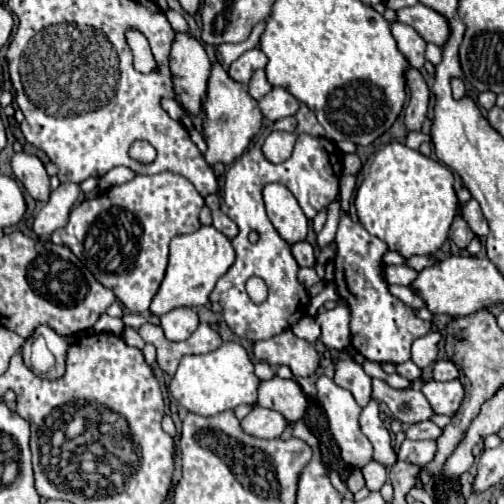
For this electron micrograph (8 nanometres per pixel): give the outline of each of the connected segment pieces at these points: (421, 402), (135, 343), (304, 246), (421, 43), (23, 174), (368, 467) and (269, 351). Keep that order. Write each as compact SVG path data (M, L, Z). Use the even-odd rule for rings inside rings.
M372 379L372 387L374 387L374 393L372 393L374 399L384 401L390 407L392 417L406 425L426 421L436 415L436 413L432 413L432 407L428 405L428 399L424 397L424 393L416 387L398 391L398 389L388 387L380 379Z
M126 327L124 329L124 333L122 333L122 339L128 343L128 345L132 345L132 347L138 347L138 349L142 349L146 343L144 343L144 339L138 335L138 331L134 329L134 327Z
M298 241L292 245L292 255L298 261L300 267L314 267L316 257L314 257L314 247L308 241Z
M394 21L392 23L392 35L398 43L398 49L404 57L408 57L410 65L414 69L422 69L426 59L424 59L424 49L426 49L426 41L406 23Z
M14 153L12 157L12 171L16 179L26 187L26 191L36 201L48 201L50 197L50 177L36 155L28 153Z
M376 461L366 463L366 465L362 467L362 475L364 475L366 487L368 487L370 491L380 491L380 487L382 487L382 485L386 483L386 479L388 479L386 469L384 469L380 463L376 463Z
M290 329L268 341L254 343L254 355L260 361L270 365L288 365L294 377L310 377L320 367L320 357L314 345L304 339L298 339Z

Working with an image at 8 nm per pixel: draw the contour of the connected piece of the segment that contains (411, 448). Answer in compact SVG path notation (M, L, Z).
M404 441L398 451L398 459L410 461L416 465L426 465L436 451L436 441Z

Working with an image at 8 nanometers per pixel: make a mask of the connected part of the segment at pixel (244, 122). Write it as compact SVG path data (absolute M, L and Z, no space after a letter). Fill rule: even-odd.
M218 61L214 63L212 75L208 79L208 99L204 103L204 111L204 135L208 143L204 157L210 167L214 167L218 161L232 163L238 159L262 127L262 111L258 107L258 101L252 99L248 87L244 83L236 83Z

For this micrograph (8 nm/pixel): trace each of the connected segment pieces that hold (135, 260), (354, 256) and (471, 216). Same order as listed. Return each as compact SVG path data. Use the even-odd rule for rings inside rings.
M170 171L158 175L138 175L132 181L112 187L96 199L84 199L70 211L70 221L66 227L56 229L52 233L52 241L56 245L66 245L104 285L110 287L116 297L132 311L132 313L148 313L152 297L158 293L160 283L164 279L168 267L168 243L176 235L194 233L200 229L200 209L204 205L204 197L194 189L194 185ZM108 235L114 237L114 245L108 247Z
M340 215L338 233L336 233L336 271L334 271L334 283L338 289L338 295L352 307L352 347L362 353L366 359L376 363L394 363L400 365L410 359L410 345L414 339L424 337L432 325L428 321L422 321L414 317L414 313L404 307L402 301L398 301L394 295L388 293L388 285L382 277L382 253L386 253L386 245L370 235L362 223L354 221L348 215Z
M470 199L468 203L464 203L462 207L462 217L464 221L468 223L468 227L474 231L474 235L478 237L486 237L488 235L488 221L484 219L482 211L480 211L480 205L476 199Z

